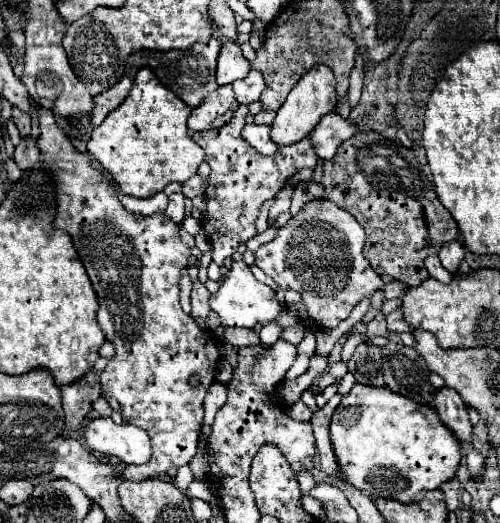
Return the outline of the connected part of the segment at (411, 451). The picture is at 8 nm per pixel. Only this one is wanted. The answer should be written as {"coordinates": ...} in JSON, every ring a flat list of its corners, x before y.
{"coordinates":[[355,384,351,392,341,398,341,404,331,420,331,442,349,484,367,492,369,496,393,498,403,504,419,502,425,492,451,480,461,462,463,450,463,442,455,440,455,434,443,426,433,408,427,408,427,404,415,404,415,400,409,396,399,396,387,386,371,388,367,384]]}

